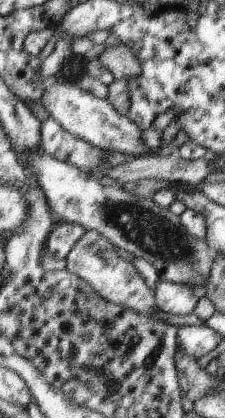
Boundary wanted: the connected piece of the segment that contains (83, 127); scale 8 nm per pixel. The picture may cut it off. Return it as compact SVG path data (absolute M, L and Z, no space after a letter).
M73 79L70 82L62 82L62 80L47 82L40 104L58 123L58 126L62 127L62 130L85 140L92 146L108 152L116 151L130 157L152 156L151 149L142 144L141 130L138 126L132 124L126 115L118 115L107 100L96 98L93 94L80 90Z

